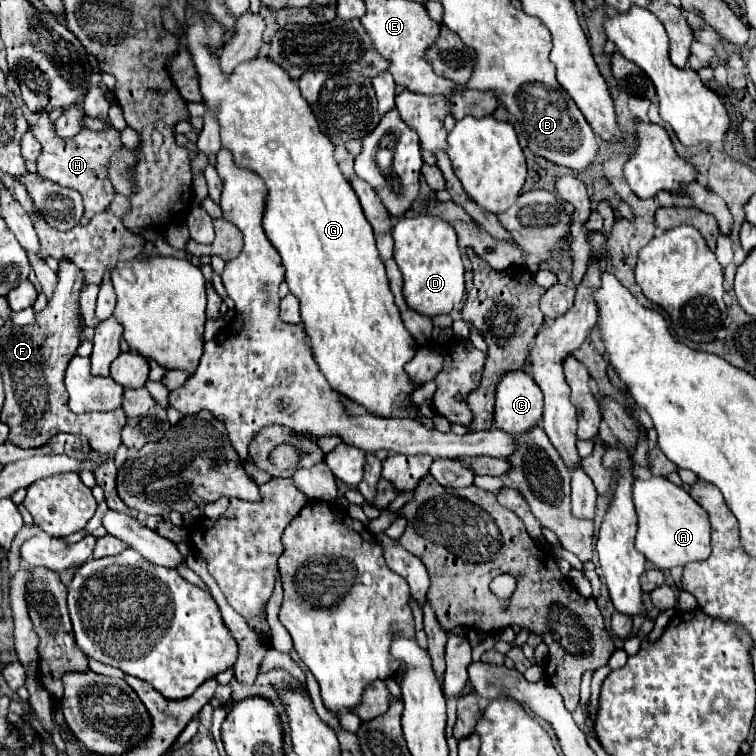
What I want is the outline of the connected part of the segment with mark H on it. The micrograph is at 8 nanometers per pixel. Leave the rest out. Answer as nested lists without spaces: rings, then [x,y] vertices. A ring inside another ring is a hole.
[[[39,109],[37,121],[35,121],[35,125],[29,125],[29,131],[43,145],[43,155],[47,155],[47,163],[37,163],[39,175],[43,175],[45,179],[51,179],[53,183],[57,183],[61,187],[77,189],[83,197],[87,217],[107,211],[107,207],[111,205],[113,195],[115,195],[107,169],[109,169],[111,155],[115,155],[121,149],[119,129],[111,127],[111,129],[103,129],[103,131],[81,131],[77,137],[61,139],[55,135],[53,129],[47,129],[47,111]]]

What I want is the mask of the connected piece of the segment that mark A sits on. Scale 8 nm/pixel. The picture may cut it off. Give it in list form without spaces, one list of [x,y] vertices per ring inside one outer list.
[[[651,477],[645,481],[637,479],[633,485],[633,499],[639,515],[635,547],[657,569],[667,571],[679,565],[683,567],[693,561],[705,561],[711,555],[711,527],[707,511],[683,487],[673,485],[665,477]]]

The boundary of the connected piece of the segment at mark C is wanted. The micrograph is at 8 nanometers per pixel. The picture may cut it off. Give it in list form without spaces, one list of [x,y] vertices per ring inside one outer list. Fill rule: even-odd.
[[[525,371],[503,375],[497,387],[495,425],[511,435],[533,429],[543,417],[543,393]]]

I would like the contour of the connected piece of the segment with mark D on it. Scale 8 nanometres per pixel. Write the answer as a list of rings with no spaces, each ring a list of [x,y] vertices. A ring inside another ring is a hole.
[[[417,215],[411,219],[399,219],[391,233],[395,239],[393,257],[405,279],[403,295],[407,305],[425,317],[451,313],[453,307],[465,297],[463,259],[453,227],[443,223],[443,219]]]

